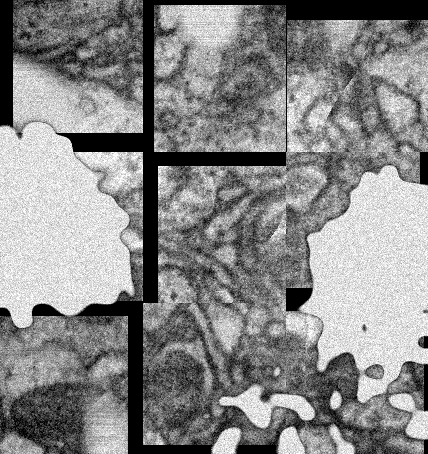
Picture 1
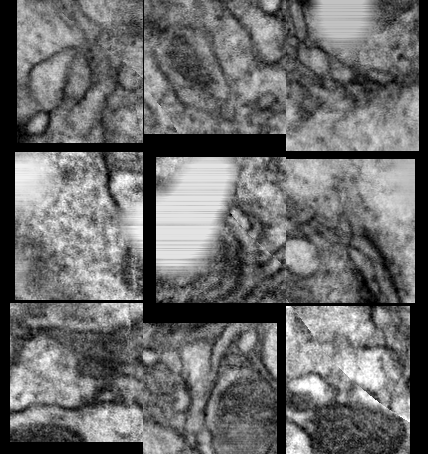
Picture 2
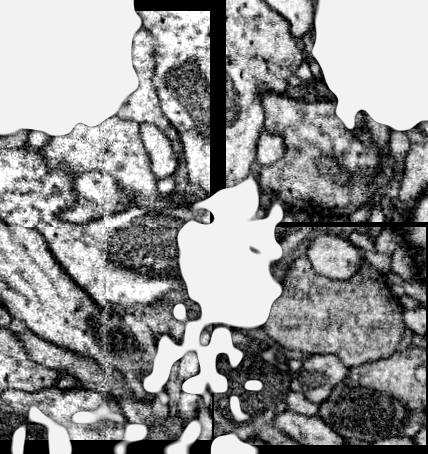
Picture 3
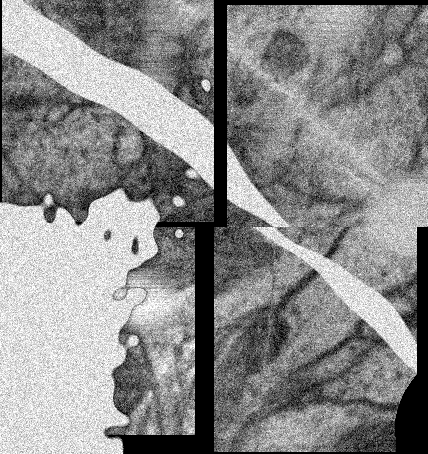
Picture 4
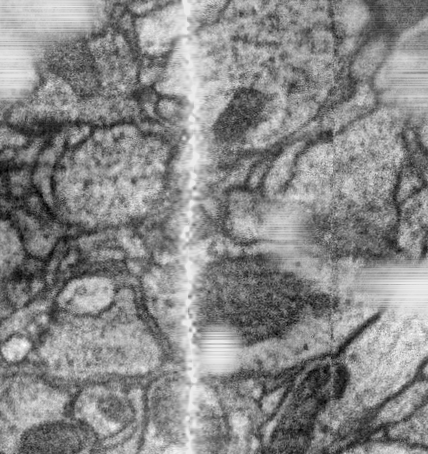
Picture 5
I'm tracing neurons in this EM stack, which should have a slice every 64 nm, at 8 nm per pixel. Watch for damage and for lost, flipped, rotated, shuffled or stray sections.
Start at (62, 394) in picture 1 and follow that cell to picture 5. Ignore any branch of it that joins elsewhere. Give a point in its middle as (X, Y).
(22, 419)

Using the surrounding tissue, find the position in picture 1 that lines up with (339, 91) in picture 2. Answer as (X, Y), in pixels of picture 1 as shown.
(88, 69)

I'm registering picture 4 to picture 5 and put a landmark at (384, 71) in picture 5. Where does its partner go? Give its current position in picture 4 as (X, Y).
(414, 29)

